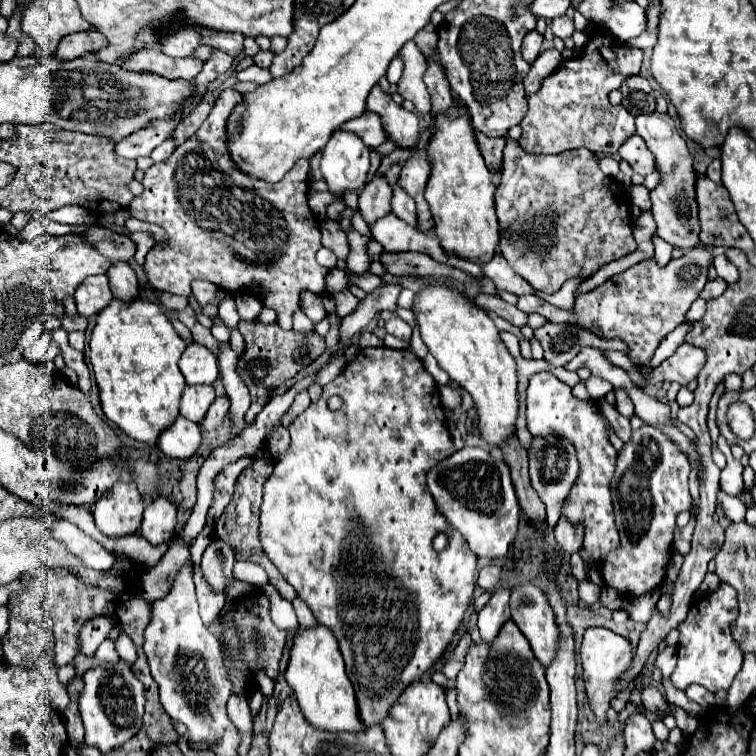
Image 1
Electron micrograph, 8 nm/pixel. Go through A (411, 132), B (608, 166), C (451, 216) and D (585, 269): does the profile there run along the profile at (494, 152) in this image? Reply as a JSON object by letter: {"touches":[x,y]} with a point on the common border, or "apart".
{"A":"apart","B":"apart","C":{"touches":[482,155]},"D":{"touches":[502,156]}}

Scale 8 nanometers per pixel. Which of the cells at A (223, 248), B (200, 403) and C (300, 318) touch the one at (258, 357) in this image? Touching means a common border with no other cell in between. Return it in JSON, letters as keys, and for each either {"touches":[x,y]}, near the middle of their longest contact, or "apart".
{"A":{"touches":[282,327]},"B":"apart","C":{"touches":[301,332]}}

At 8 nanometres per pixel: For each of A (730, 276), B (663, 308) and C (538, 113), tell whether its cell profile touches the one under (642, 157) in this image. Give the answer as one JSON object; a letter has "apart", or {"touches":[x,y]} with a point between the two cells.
{"A":"apart","B":"apart","C":{"touches":[624,141]}}

